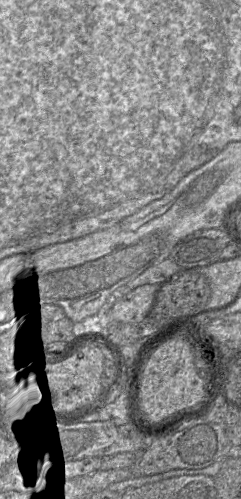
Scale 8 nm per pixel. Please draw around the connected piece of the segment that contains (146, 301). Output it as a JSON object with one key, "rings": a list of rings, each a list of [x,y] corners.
{"rings":[[[142,285],[118,299],[109,310],[110,324],[138,325],[143,322],[154,304],[159,288],[160,285]]]}

